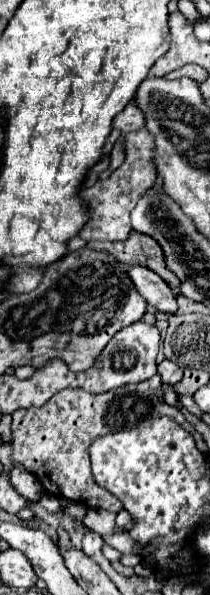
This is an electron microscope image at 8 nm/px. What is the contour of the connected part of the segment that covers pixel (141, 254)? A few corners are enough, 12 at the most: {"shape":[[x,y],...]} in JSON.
{"shape":[[134,230],[124,242],[88,242],[126,264],[154,270],[176,292],[182,286],[166,266],[162,246]]}

